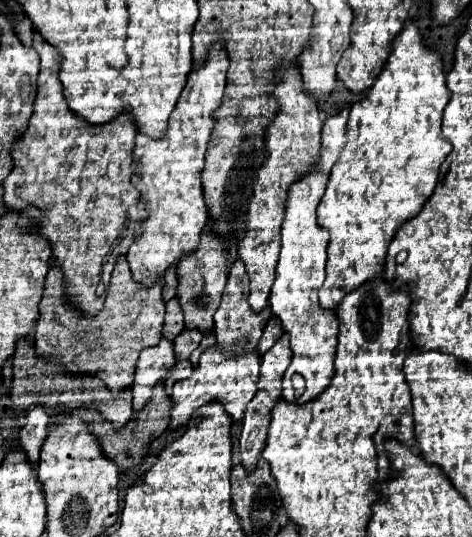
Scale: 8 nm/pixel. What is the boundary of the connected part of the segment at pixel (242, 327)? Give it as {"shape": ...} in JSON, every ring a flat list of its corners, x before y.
{"shape":[[238,257,232,265,230,265,230,273,228,273,228,283,220,301,220,307,214,313,214,335,216,341,228,349,230,353,244,353,248,349,254,349,262,337,262,329,266,325,266,321,270,319,270,307,262,309,262,311,254,311,250,309,248,303,248,273,244,267,244,261]]}

